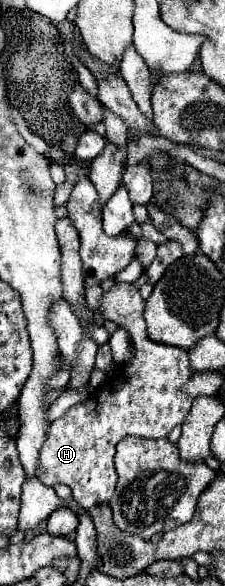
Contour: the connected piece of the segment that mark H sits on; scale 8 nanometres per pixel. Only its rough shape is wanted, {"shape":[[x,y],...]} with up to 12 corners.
{"shape":[[116,283],[96,311],[136,357],[50,425],[36,469],[84,509],[108,503],[128,435],[182,423],[186,351],[150,341]]}

